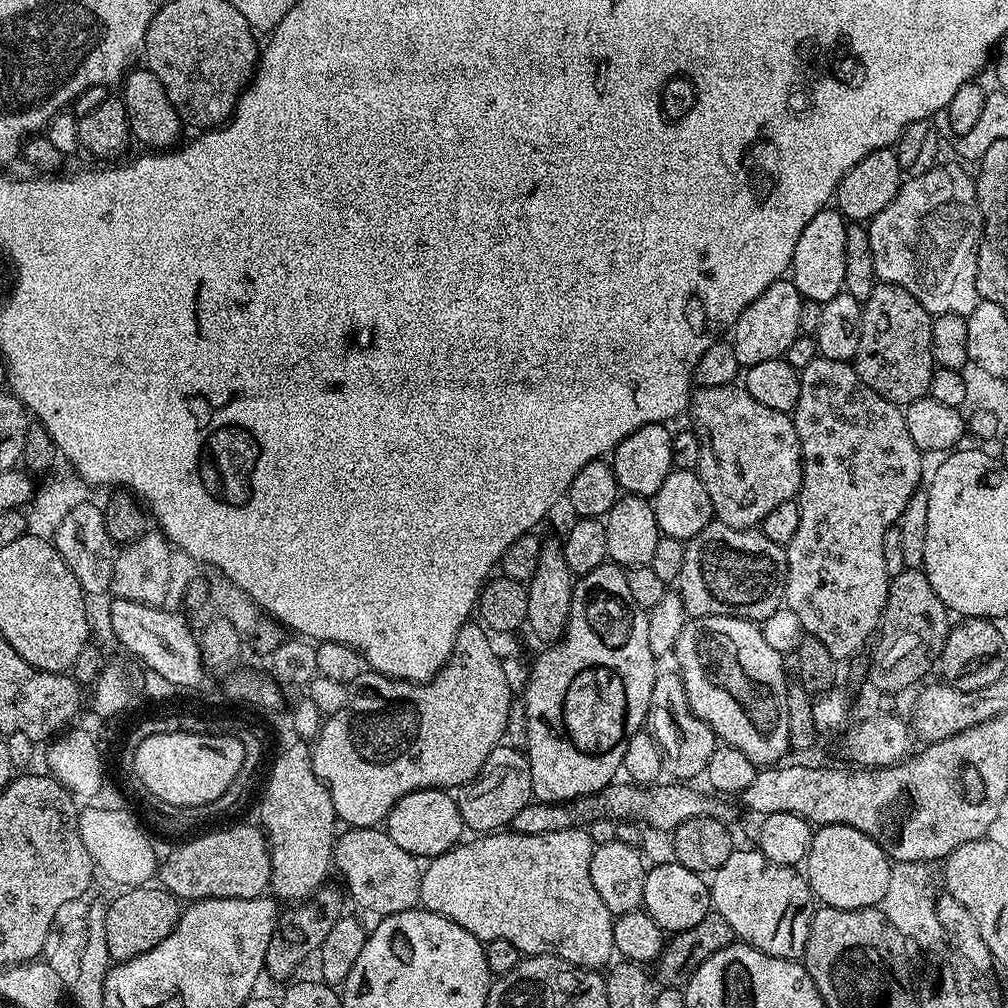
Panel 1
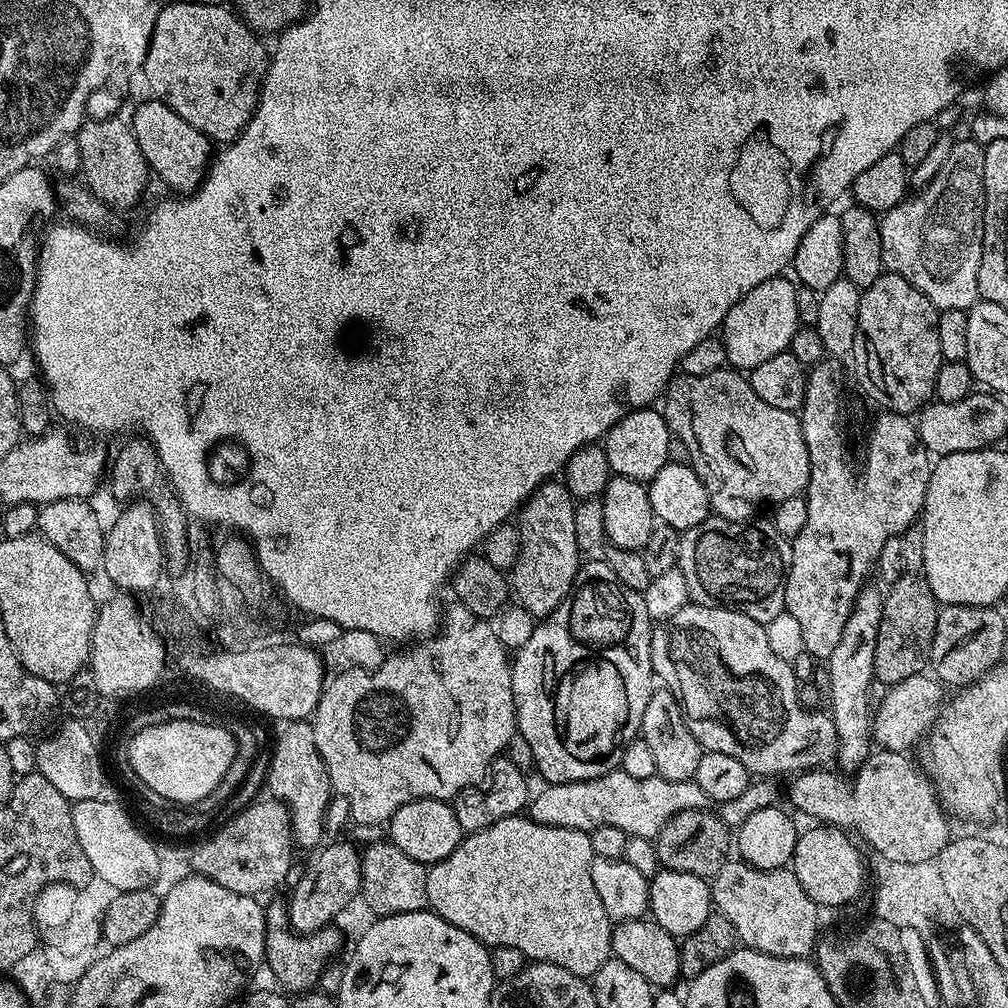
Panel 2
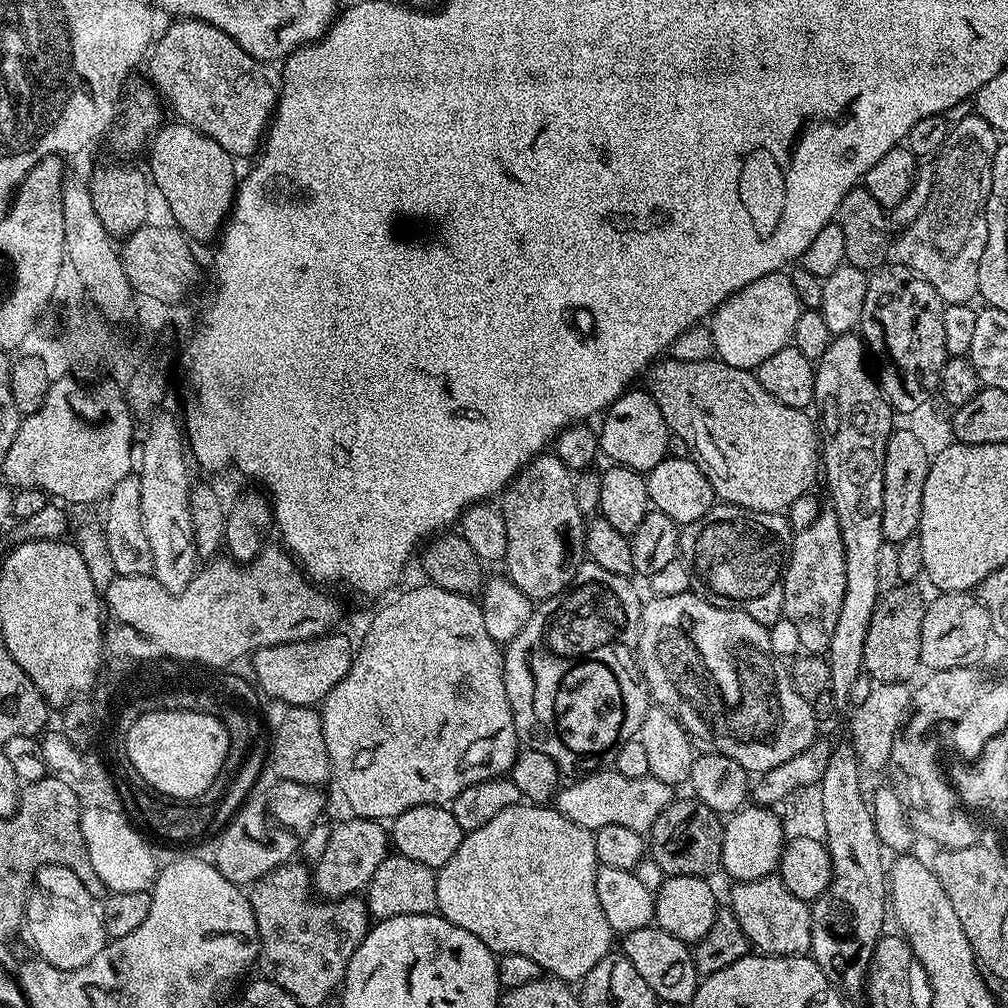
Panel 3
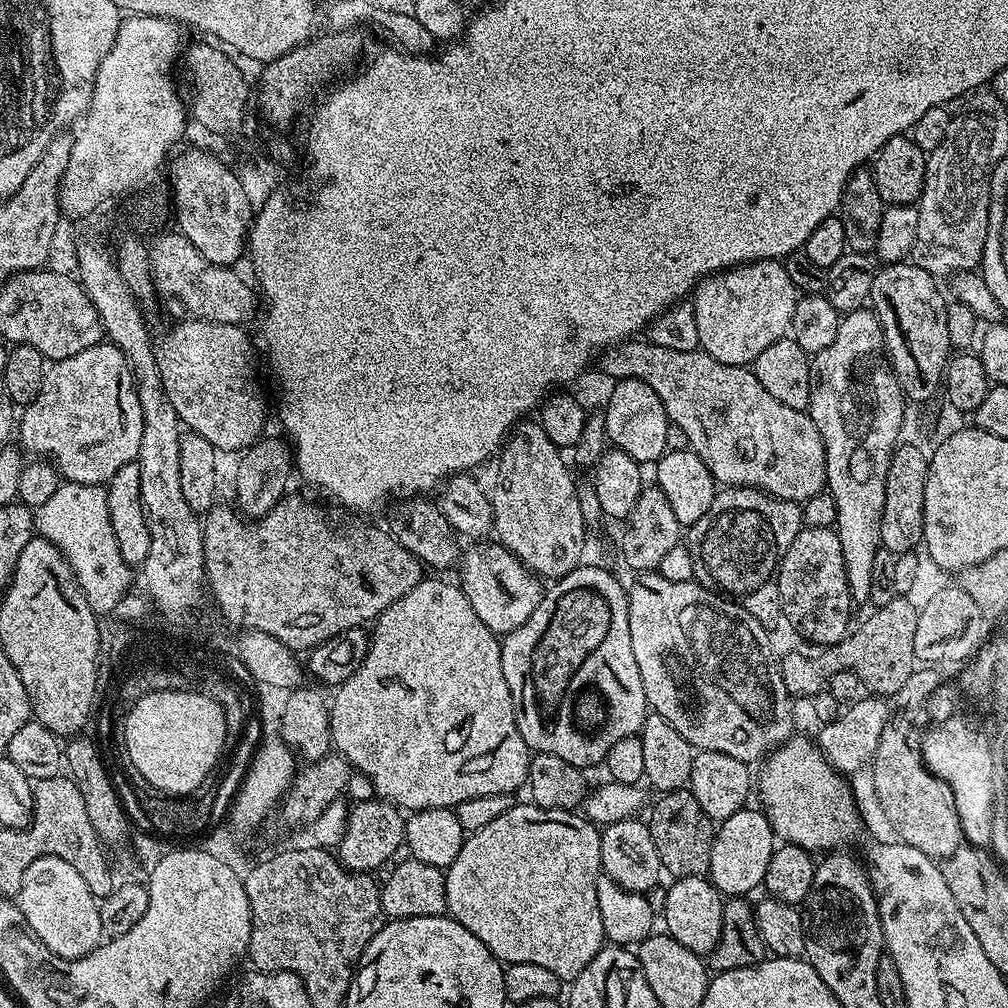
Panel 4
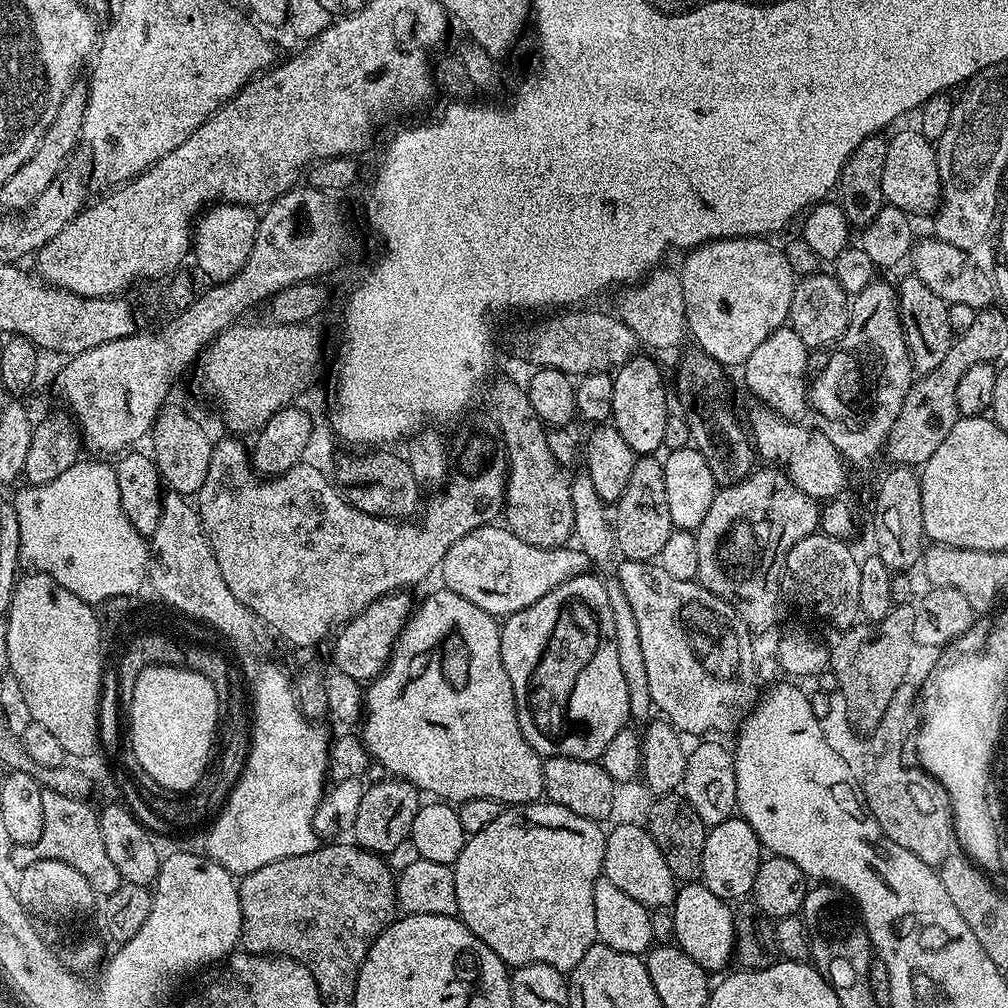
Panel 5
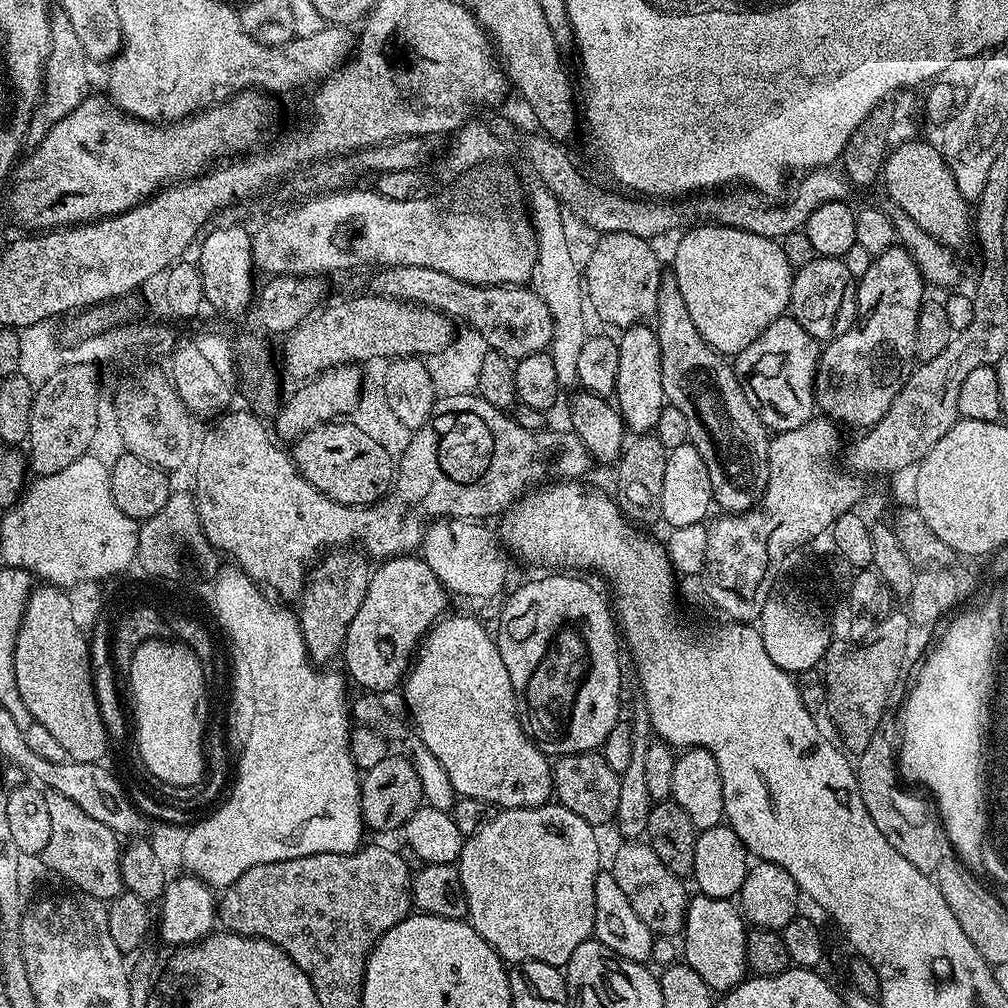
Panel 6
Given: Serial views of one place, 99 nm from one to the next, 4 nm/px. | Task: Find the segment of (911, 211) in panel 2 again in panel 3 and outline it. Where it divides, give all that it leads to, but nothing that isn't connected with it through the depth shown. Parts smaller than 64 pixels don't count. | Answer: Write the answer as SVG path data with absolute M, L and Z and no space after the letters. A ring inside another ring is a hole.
M977 114L953 123L934 160L933 189L925 209L894 240L895 259L930 282L945 304L967 304L976 296L978 262L986 250L990 162L997 143L998 132Z

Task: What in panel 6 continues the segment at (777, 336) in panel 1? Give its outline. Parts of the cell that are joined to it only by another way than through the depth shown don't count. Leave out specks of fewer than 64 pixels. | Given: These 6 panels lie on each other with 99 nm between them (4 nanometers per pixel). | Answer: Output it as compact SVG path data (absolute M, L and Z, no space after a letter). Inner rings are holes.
M704 222L700 225L701 228L692 226L684 232L689 231L676 248L676 261L671 271L678 282L678 290L682 290L686 310L690 310L690 319L694 321L694 326L698 326L698 334L702 334L708 345L721 356L734 358L746 350L746 346L750 346L750 342L754 342L754 338L758 338L758 334L762 334L770 322L789 311L794 269L775 239L729 224Z

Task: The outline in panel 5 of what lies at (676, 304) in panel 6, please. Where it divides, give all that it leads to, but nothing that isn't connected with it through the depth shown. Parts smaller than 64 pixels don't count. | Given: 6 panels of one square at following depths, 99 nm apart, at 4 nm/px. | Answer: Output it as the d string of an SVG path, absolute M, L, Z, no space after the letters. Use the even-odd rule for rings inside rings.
M691 350L692 352L688 352L684 357L680 360L680 369L676 372L676 388L674 384L674 392L680 395L680 400L684 403L683 411L686 413L688 417L688 425L690 426L690 430L692 431L692 444L695 447L700 449L700 453L706 458L706 462L710 466L710 470L714 474L714 478L716 479L717 485L727 486L730 484L738 484L742 483L744 480L748 479L749 476L752 475L754 469L758 464L758 457L756 455L756 449L750 439L749 433L746 431L745 425L743 423L740 424L736 421L736 412L732 409L732 404L728 401L728 380L724 377L724 372L726 372L725 365L719 364L714 358L710 358L705 352L699 350Z

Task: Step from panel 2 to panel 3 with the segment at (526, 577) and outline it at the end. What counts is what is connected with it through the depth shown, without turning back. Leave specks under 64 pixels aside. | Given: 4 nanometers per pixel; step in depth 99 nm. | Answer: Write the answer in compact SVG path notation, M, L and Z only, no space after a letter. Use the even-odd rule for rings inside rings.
M541 454L531 460L502 493L506 522L506 554L502 561L508 580L533 602L549 600L563 592L585 563L584 532L586 518L578 510L574 498L574 476L554 454Z

